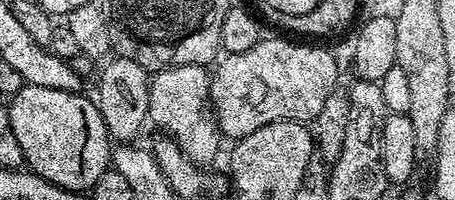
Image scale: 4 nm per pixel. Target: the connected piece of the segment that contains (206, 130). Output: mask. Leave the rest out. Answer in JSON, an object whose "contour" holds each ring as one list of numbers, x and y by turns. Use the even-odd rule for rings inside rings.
{"contour":[[169,66,151,78,149,88,150,125,160,126,162,133,181,148,185,157,200,164,211,164,219,154,219,124,209,109,211,74,207,66]]}

